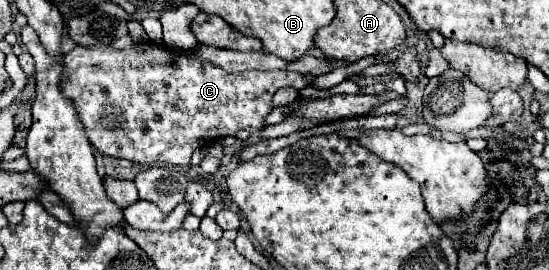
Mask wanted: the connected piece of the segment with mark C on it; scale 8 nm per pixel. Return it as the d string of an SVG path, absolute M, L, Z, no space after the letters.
M144 42L144 44L132 44L126 50L114 50L114 48L84 48L84 46L76 46L74 50L64 54L64 82L60 84L62 94L74 102L74 108L80 116L82 126L86 128L88 140L90 144L106 156L112 158L124 158L130 162L140 162L140 164L148 164L152 166L154 162L164 162L164 164L190 164L190 156L196 148L204 146L204 144L212 144L218 136L232 136L240 130L248 130L250 134L258 132L264 128L264 118L270 114L272 106L272 96L276 94L276 90L280 90L282 86L294 86L294 88L304 88L306 80L302 74L298 72L288 72L288 70L246 70L242 74L226 74L222 68L214 66L214 64L204 64L200 60L194 60L188 54L180 54L174 50L168 50L166 46L154 44L154 42Z

